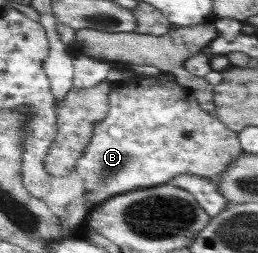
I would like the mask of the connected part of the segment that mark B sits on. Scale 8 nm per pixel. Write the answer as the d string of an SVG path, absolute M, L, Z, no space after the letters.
M137 75L131 80L113 82L108 93L107 115L95 122L89 147L77 159L75 175L83 179L85 195L94 207L105 200L139 188L169 183L179 174L195 174L215 179L223 175L227 167L241 155L238 132L229 129L217 115L203 110L196 94L186 86L175 82L158 82L152 76Z

